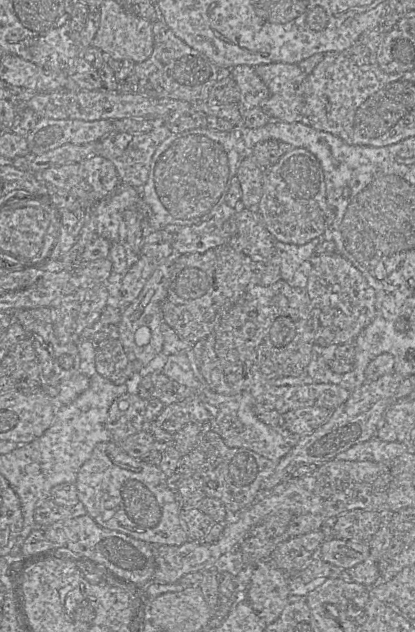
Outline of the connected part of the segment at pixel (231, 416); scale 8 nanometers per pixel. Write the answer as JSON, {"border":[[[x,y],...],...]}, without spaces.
{"border":[[[191,347],[186,350],[185,354],[189,360],[193,374],[199,382],[198,394],[205,402],[217,409],[216,418],[212,418],[209,422],[211,424],[210,427],[222,438],[228,447],[246,448],[277,463],[297,444],[299,435],[288,434],[283,429],[275,429],[255,416],[254,405],[256,401],[252,390],[235,392],[230,395],[212,391],[199,371],[193,348]]]}

